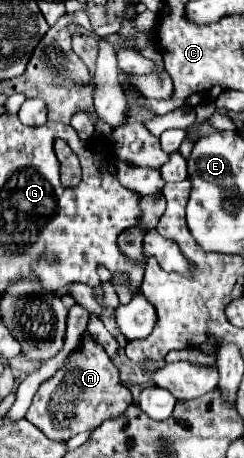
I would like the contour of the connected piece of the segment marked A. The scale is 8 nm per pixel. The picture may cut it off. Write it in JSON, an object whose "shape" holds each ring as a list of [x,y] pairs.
{"shape":[[[85,332],[81,346],[69,354],[65,366],[39,386],[25,418],[43,430],[47,438],[65,442],[75,434],[97,428],[105,420],[119,418],[125,414],[129,404],[133,404],[133,396],[129,388],[121,384],[117,366],[105,354],[103,346]]]}

